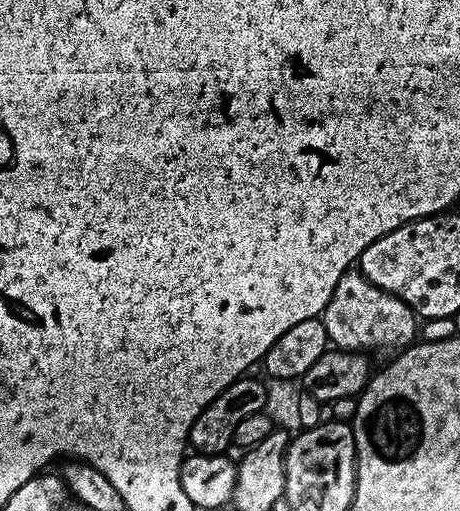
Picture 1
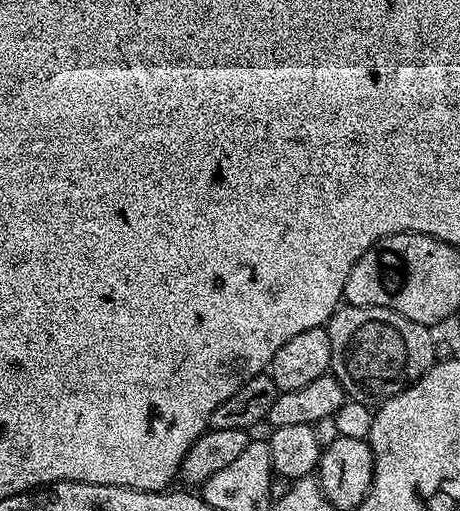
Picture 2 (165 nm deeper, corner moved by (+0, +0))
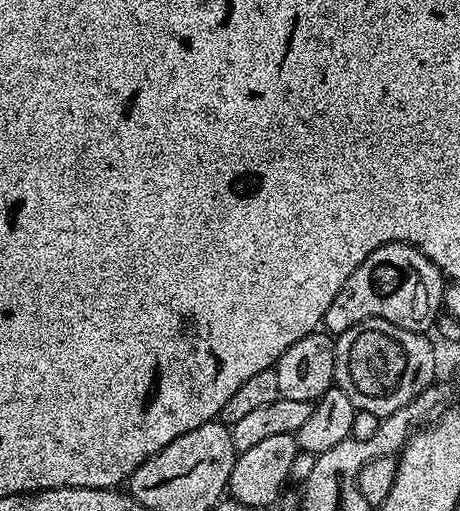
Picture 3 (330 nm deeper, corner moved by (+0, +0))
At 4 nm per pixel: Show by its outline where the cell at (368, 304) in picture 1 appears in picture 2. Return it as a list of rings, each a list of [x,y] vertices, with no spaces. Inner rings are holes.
[[[373,304],[341,306],[329,317],[326,327],[332,355],[330,372],[340,381],[345,397],[350,400],[379,406],[422,378],[437,363],[433,329],[389,308]]]

